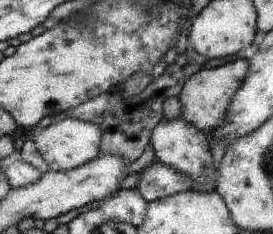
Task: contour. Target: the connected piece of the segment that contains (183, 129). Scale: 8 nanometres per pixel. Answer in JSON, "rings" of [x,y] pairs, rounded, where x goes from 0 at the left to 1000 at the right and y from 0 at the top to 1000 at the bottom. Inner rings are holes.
{"rings":[[[656,500],[656,509],[601,509],[568,543],[553,603],[568,679],[641,714],[648,731],[692,739],[692,756],[707,765],[714,816],[736,816],[736,825],[791,816],[806,756],[806,718],[780,688],[755,564],[736,560],[707,526],[670,509],[670,500]]]}

